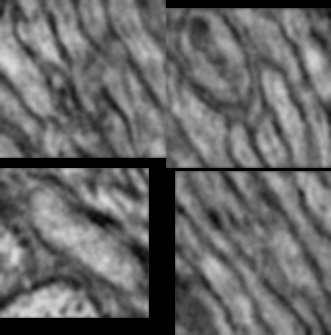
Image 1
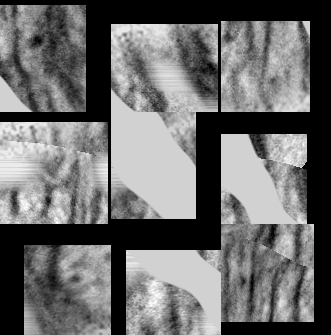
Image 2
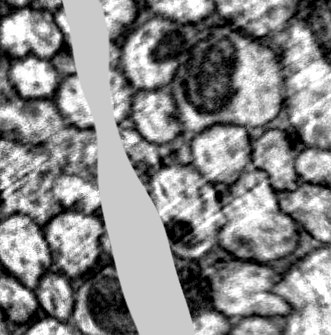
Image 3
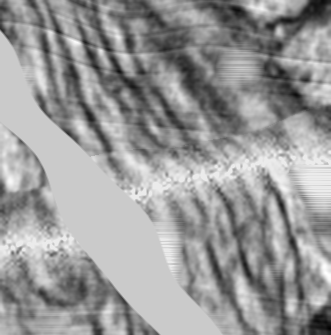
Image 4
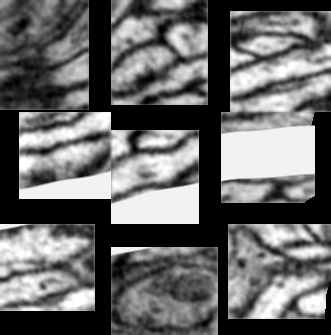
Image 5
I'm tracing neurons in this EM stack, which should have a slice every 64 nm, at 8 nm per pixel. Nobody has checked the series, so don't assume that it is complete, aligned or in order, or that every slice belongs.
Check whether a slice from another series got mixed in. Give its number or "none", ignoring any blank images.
3

